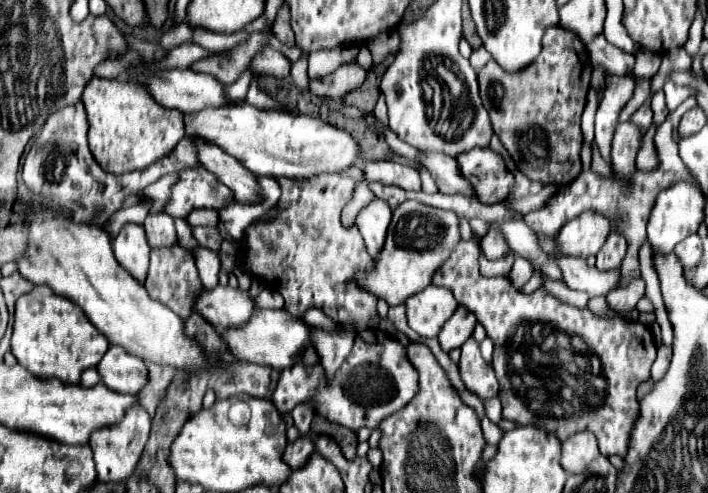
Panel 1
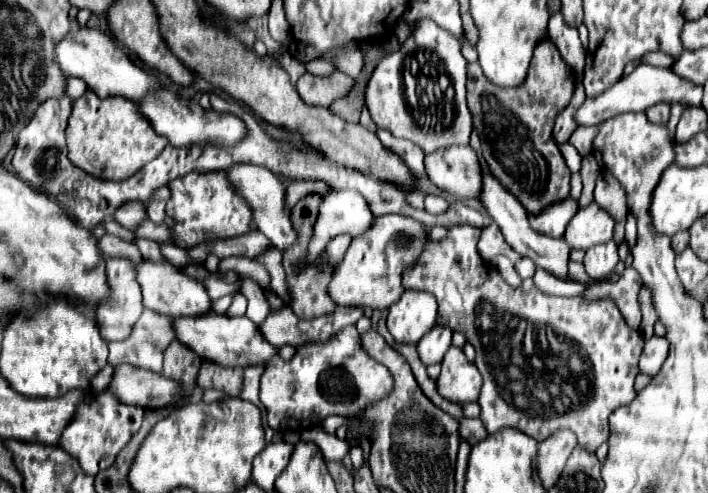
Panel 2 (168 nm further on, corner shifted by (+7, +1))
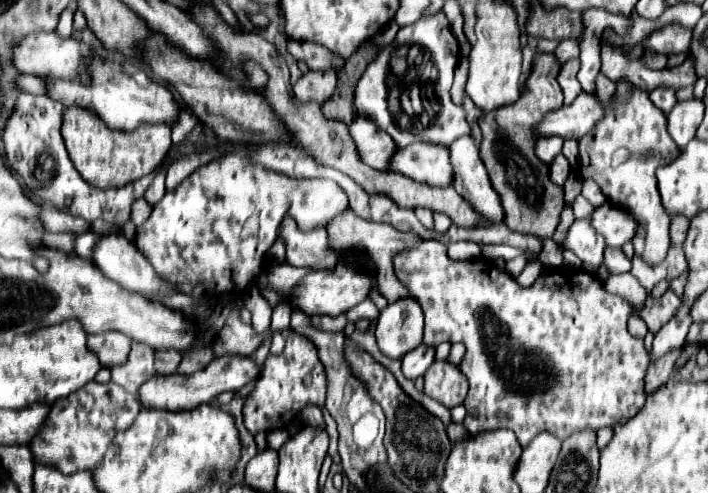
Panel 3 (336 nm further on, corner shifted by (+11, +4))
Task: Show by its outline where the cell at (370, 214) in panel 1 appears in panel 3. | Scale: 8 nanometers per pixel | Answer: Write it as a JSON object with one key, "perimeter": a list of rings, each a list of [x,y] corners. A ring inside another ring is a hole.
{"perimeter":[[[226,155],[212,159],[208,165],[198,167],[188,179],[182,181],[174,191],[166,193],[160,203],[154,205],[152,215],[144,225],[138,227],[136,247],[150,259],[156,271],[174,283],[180,293],[192,297],[210,297],[218,291],[218,285],[234,285],[236,293],[242,293],[248,281],[266,267],[266,253],[278,239],[278,227],[284,213],[290,213],[304,233],[312,229],[328,227],[328,223],[348,211],[348,195],[330,179],[290,179],[286,175],[262,169],[240,155]]]}

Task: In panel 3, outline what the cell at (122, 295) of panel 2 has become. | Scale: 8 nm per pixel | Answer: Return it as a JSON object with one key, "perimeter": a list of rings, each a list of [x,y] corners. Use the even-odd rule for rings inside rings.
{"perimeter":[[[104,331],[98,335],[88,335],[88,347],[98,353],[100,363],[110,367],[116,363],[124,363],[130,351],[132,339],[120,331]]]}

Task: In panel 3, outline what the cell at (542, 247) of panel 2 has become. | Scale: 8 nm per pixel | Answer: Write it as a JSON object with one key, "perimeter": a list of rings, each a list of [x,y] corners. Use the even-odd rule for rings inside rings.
{"perimeter":[[[460,137],[450,145],[450,159],[456,169],[454,187],[472,205],[472,209],[490,223],[504,221],[500,195],[494,191],[484,163],[478,157],[478,147],[472,137]]]}

